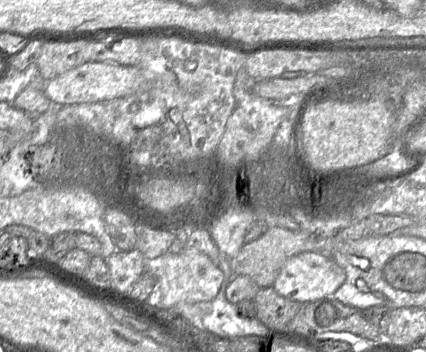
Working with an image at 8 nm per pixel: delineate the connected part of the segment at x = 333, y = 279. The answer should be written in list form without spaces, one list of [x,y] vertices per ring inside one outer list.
[[[304,251],[286,260],[272,287],[279,295],[302,304],[333,297],[345,279],[344,269],[331,257],[320,252]]]

